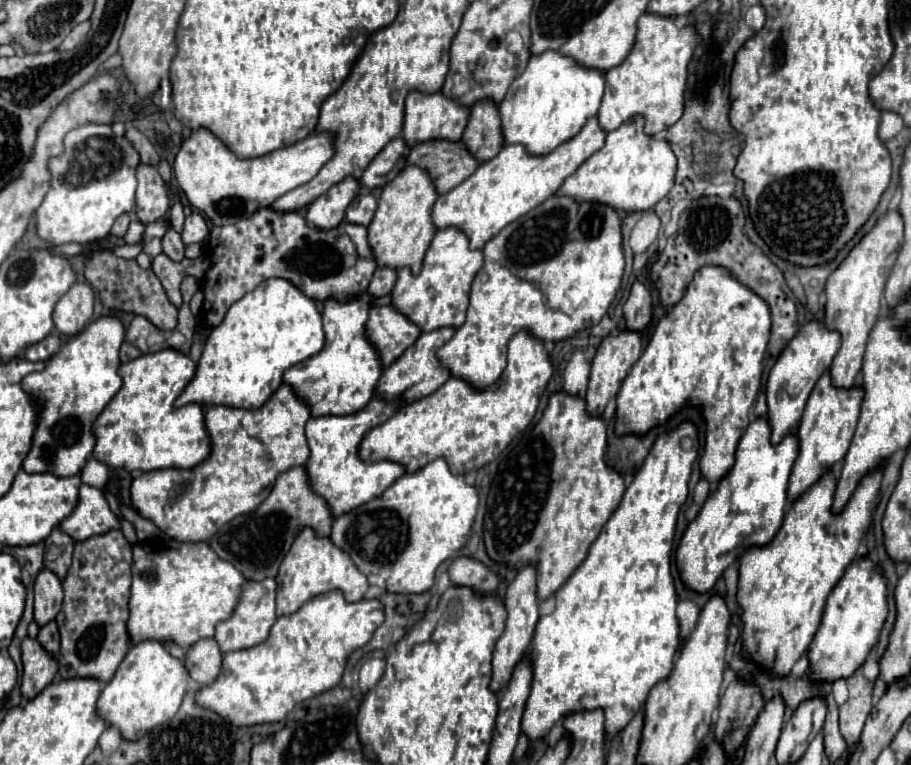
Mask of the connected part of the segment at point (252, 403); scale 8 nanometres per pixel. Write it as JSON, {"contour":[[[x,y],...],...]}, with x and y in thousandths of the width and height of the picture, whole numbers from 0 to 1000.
{"contour":[[[294,365],[285,370],[281,380],[261,391],[250,404],[246,420],[237,430],[233,430],[226,454],[222,459],[222,467],[215,477],[215,490],[198,514],[198,519],[191,524],[191,532],[217,527],[224,532],[248,529],[257,535],[283,535],[307,506],[310,488],[316,480],[351,461],[353,454],[356,454],[356,433],[347,393],[338,391],[329,378],[321,375],[321,370],[312,365]]]}

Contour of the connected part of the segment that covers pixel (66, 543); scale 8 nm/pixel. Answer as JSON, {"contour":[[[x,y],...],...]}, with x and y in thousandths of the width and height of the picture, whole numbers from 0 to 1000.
{"contour":[[[64,689],[48,707],[48,741],[61,749],[66,759],[70,759],[72,746],[79,736],[79,720],[81,720],[81,707]]]}

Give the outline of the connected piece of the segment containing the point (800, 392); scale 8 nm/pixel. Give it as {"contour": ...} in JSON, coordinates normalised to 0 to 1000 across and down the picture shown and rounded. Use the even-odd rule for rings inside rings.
{"contour":[[[885,420],[878,433],[865,446],[861,459],[854,464],[845,493],[843,493],[843,550],[847,558],[847,579],[856,579],[861,569],[872,566],[880,540],[883,529],[887,524],[887,516],[891,514],[894,501],[898,493],[911,480],[915,464],[922,454],[922,435],[911,433],[902,420]]]}

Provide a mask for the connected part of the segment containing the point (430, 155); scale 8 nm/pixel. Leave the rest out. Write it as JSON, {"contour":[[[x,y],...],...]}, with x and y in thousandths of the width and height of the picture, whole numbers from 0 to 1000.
{"contour":[[[468,184],[450,195],[446,216],[465,221],[476,237],[479,252],[487,255],[516,231],[527,213],[518,205],[507,184]]]}

